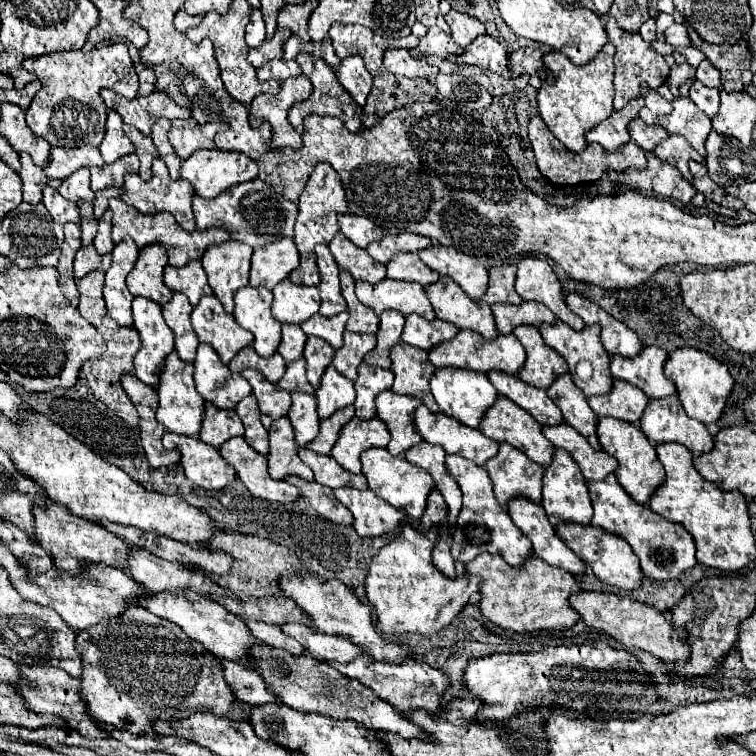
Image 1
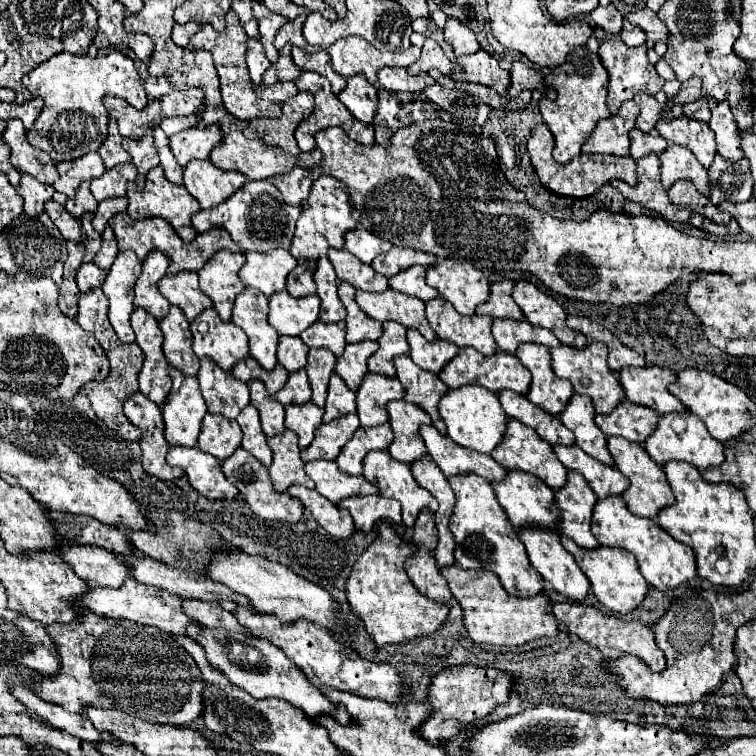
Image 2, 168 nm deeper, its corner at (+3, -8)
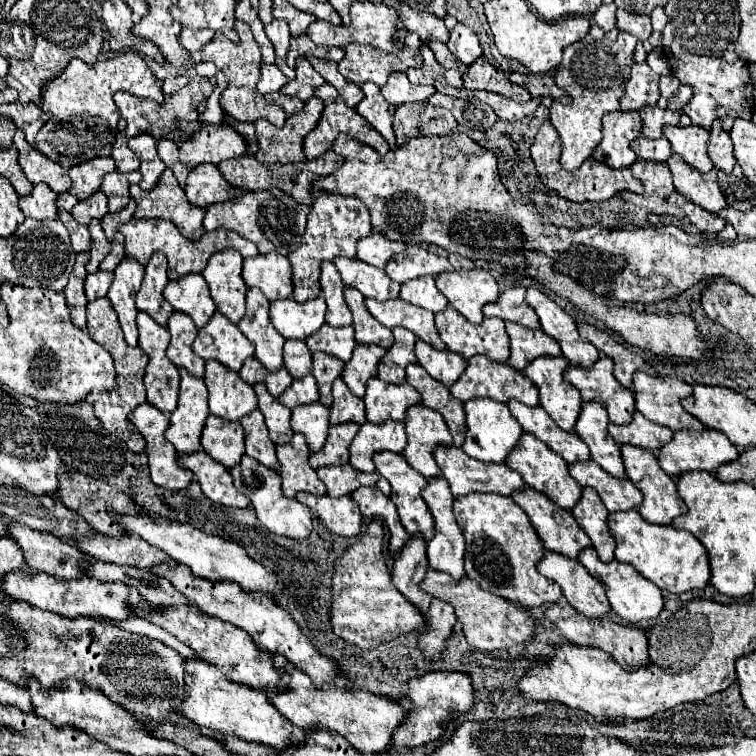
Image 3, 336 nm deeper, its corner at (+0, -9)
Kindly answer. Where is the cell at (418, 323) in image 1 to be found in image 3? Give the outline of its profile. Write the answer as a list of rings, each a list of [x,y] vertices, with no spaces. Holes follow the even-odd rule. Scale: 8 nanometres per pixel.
[[[417,340],[415,344],[415,354],[417,362],[441,384],[451,386],[465,370],[467,362],[461,354],[453,354],[451,350],[435,350],[423,340]]]

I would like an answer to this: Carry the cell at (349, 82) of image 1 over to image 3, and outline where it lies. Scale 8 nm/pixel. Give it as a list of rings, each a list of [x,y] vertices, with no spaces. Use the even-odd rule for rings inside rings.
[[[365,82],[361,86],[363,90],[363,100],[355,106],[357,114],[361,114],[383,138],[387,138],[389,146],[395,150],[397,144],[393,142],[393,126],[391,126],[391,116],[393,116],[393,104],[385,102],[385,98],[379,92],[379,86],[373,82]]]

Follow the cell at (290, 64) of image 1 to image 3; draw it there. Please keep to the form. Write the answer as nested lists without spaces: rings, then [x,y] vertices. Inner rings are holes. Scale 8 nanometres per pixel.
[[[273,92],[272,94],[265,95],[265,100],[271,104],[280,106],[287,112],[287,116],[299,112],[303,108],[303,102],[299,98],[293,98],[293,96],[283,96],[279,92]]]

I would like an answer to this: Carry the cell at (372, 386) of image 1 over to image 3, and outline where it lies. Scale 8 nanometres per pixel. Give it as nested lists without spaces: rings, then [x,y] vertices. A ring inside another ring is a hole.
[[[369,378],[363,396],[367,420],[381,424],[385,420],[403,420],[405,410],[421,402],[419,392],[409,384],[387,384],[379,378]]]

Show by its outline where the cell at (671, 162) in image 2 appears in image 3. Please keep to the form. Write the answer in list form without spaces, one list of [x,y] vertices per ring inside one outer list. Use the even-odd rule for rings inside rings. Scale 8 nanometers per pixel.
[[[673,154],[667,160],[667,166],[671,170],[675,190],[685,194],[685,198],[689,198],[693,204],[697,204],[705,210],[711,210],[711,212],[719,212],[721,208],[727,206],[725,196],[717,184],[715,170],[703,174],[703,172],[691,168],[679,154]]]

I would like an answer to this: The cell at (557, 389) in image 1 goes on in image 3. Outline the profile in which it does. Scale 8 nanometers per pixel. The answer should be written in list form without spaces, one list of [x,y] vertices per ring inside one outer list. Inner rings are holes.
[[[595,400],[583,402],[579,418],[575,422],[575,432],[589,446],[593,462],[597,462],[611,476],[623,478],[625,468],[623,468],[621,452],[619,452],[617,442],[613,442],[613,438],[609,438],[607,422],[609,422],[607,410],[601,402],[595,402]]]

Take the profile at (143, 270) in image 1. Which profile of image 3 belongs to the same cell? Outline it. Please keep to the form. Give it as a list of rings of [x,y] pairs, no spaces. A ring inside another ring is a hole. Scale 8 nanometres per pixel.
[[[155,252],[145,266],[143,284],[135,296],[137,310],[147,312],[155,322],[167,326],[169,316],[173,314],[173,306],[163,298],[163,288],[169,282],[167,278],[167,258],[161,252]]]

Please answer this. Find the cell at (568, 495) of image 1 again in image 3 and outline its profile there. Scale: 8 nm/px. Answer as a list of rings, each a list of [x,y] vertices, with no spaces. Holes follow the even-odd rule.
[[[585,486],[579,502],[575,504],[571,512],[577,524],[583,528],[583,532],[591,538],[593,548],[599,554],[599,558],[603,562],[611,562],[613,560],[613,538],[609,538],[609,530],[605,526],[605,518],[609,516],[609,512],[605,510],[605,506],[601,506],[601,498],[597,496],[597,492]]]

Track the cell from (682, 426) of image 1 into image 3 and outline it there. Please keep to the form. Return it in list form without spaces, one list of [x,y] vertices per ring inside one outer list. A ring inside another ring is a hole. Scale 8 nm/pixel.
[[[703,428],[703,430],[677,430],[673,434],[671,442],[661,446],[657,460],[659,460],[659,466],[669,476],[679,476],[681,472],[687,472],[687,470],[715,472],[719,464],[733,462],[733,460],[737,460],[737,456],[739,456],[737,448],[725,438],[725,434],[721,434],[719,430],[713,430],[713,428]]]

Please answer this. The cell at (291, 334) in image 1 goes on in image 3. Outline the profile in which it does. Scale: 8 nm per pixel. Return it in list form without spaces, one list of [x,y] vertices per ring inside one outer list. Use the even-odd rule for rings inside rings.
[[[287,340],[283,350],[283,360],[285,360],[285,368],[295,380],[311,372],[311,352],[303,340]]]

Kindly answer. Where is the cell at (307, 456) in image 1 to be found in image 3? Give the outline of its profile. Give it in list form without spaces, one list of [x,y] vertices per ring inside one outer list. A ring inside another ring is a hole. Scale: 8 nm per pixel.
[[[349,464],[343,466],[321,466],[317,476],[323,480],[327,488],[327,496],[349,496],[353,490],[361,486],[375,486],[379,474],[363,474],[353,470]]]

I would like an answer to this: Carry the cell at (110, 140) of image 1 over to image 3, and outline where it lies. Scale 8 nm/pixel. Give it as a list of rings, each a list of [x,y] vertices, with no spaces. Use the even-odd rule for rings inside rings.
[[[125,122],[119,124],[119,132],[117,132],[117,140],[113,144],[113,150],[111,150],[111,158],[115,160],[119,172],[131,172],[131,170],[137,170],[139,168],[139,160],[127,148],[127,136],[123,134],[123,128],[125,128]]]

